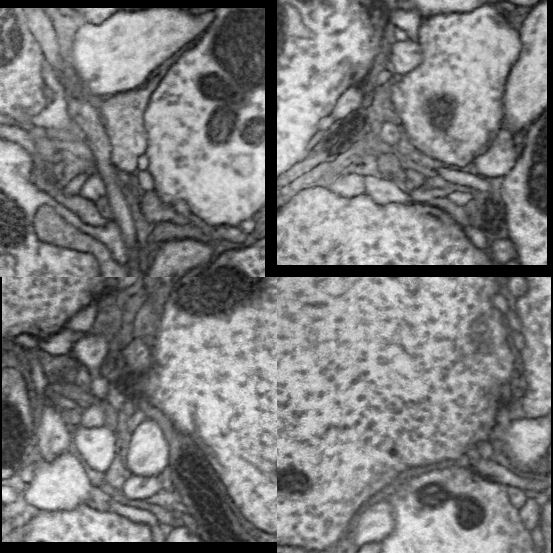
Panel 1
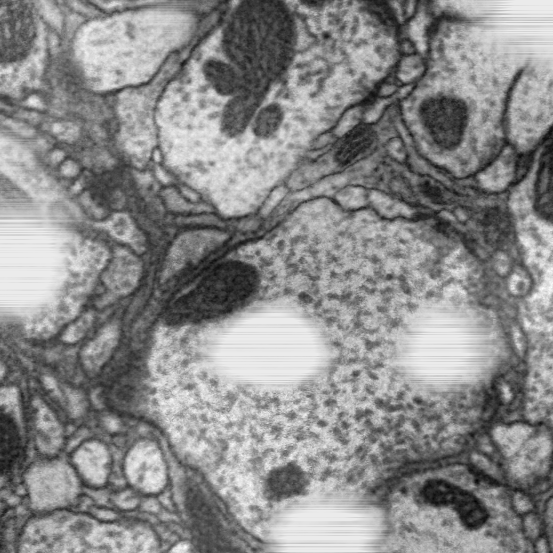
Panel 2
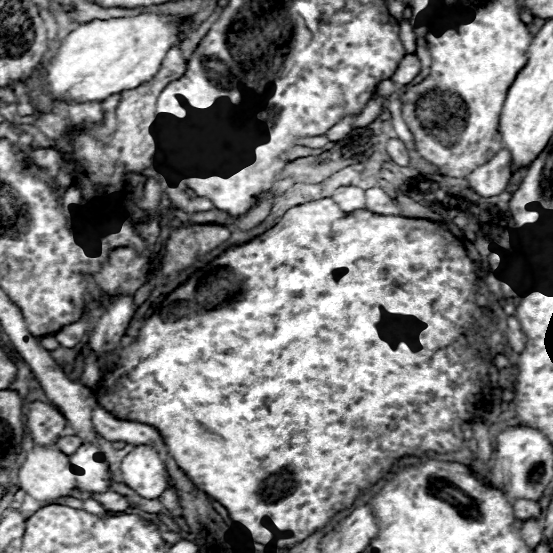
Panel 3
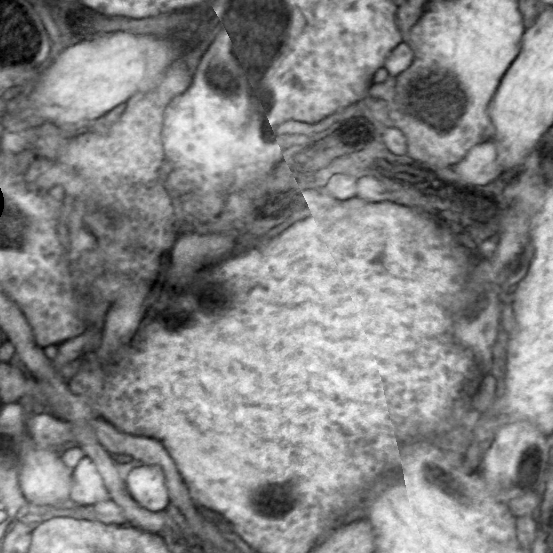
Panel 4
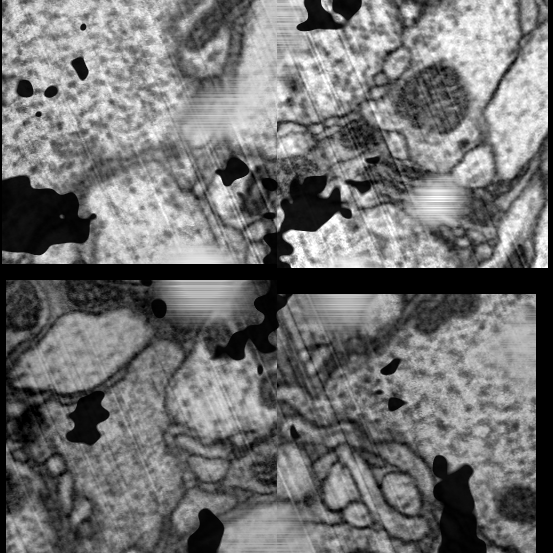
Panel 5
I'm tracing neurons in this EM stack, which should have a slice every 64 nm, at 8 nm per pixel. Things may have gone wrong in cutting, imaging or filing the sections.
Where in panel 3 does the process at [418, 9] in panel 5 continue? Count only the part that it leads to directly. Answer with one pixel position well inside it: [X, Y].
[408, 36]

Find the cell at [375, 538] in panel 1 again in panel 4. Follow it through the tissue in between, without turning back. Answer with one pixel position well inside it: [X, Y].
[347, 550]

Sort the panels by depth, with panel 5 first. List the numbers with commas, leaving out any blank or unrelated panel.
5, 4, 3, 2, 1

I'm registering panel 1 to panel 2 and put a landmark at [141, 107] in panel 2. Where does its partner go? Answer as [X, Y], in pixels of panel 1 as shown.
[129, 115]

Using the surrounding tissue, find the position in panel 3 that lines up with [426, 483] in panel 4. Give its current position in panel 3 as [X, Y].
[431, 495]

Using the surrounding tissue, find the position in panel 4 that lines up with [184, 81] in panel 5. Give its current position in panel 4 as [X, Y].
[454, 358]

